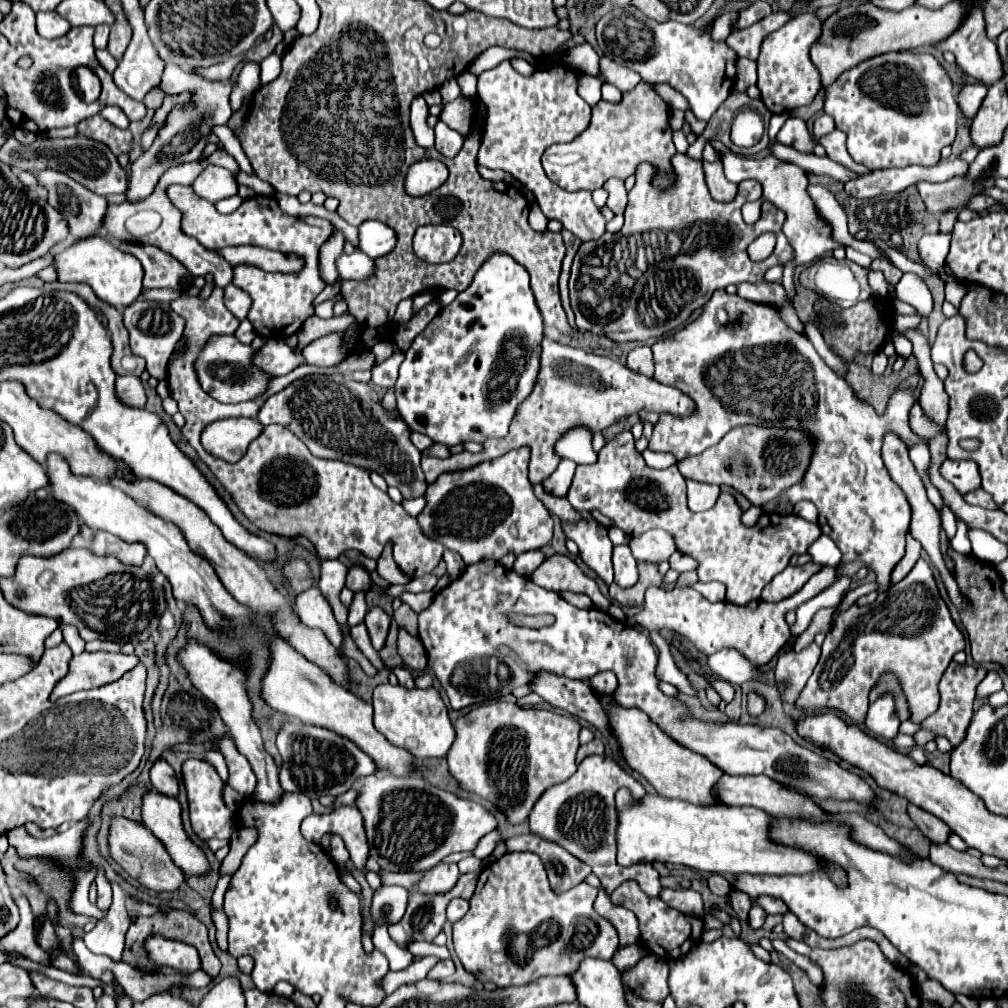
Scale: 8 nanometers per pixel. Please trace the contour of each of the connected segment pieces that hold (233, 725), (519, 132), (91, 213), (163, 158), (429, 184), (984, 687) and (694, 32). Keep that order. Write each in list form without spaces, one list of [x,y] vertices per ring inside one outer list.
[[[188,642],[180,654],[178,654],[182,666],[188,670],[190,680],[196,688],[200,688],[200,692],[212,700],[218,706],[218,712],[222,716],[222,720],[226,722],[232,740],[236,742],[236,748],[240,754],[244,754],[256,774],[256,788],[252,792],[252,800],[256,802],[264,802],[264,804],[278,804],[280,798],[284,796],[284,790],[278,784],[278,768],[272,760],[272,756],[266,754],[264,746],[262,746],[262,738],[260,738],[260,730],[252,720],[252,704],[248,700],[244,682],[246,682],[246,674],[242,668],[220,660],[218,656],[214,656],[206,646],[198,644],[198,642]]]
[[[509,60],[478,76],[478,98],[486,102],[488,118],[478,164],[510,172],[518,182],[534,192],[538,206],[550,220],[560,220],[580,240],[596,240],[604,234],[606,220],[588,192],[568,192],[554,184],[542,164],[542,152],[556,142],[572,142],[590,124],[590,106],[578,94],[580,72],[565,65],[538,69],[534,76],[522,76]]]
[[[44,170],[44,172],[38,172],[36,174],[38,182],[48,190],[48,202],[60,210],[64,214],[64,218],[68,220],[70,224],[70,234],[76,238],[76,240],[82,240],[82,238],[90,238],[90,236],[96,236],[102,228],[102,222],[104,222],[104,216],[106,216],[106,210],[108,210],[108,202],[104,196],[100,194],[94,194],[90,192],[88,188],[84,188],[82,184],[74,182],[70,176],[64,176],[56,170]]]
[[[166,64],[164,70],[164,80],[162,80],[162,90],[168,96],[178,96],[182,92],[190,92],[190,100],[174,106],[166,118],[166,124],[160,128],[158,136],[154,138],[154,144],[150,150],[146,150],[136,162],[130,164],[132,174],[130,174],[130,188],[128,188],[128,200],[142,200],[144,196],[152,194],[152,188],[156,188],[160,176],[172,166],[172,164],[182,164],[182,162],[194,162],[200,158],[204,146],[208,144],[208,136],[212,134],[214,126],[226,124],[232,116],[232,106],[230,106],[230,92],[232,92],[232,82],[212,82],[200,76],[194,70],[180,68],[178,64]]]
[[[420,160],[412,164],[406,176],[406,192],[410,196],[424,196],[438,186],[442,186],[448,178],[448,168],[440,160]]]
[[[988,672],[988,676],[980,682],[978,690],[976,690],[976,696],[980,700],[986,700],[990,694],[994,694],[996,690],[1002,690],[1002,678],[998,676],[998,672]]]
[[[632,6],[632,14],[622,8],[616,8],[614,12],[600,18],[600,22],[596,26],[596,40],[606,56],[612,56],[614,62],[638,72],[642,76],[642,80],[670,84],[672,88],[682,92],[688,98],[694,116],[708,122],[710,116],[728,98],[732,84],[736,82],[736,62],[738,62],[736,52],[732,52],[732,48],[724,40],[722,42],[712,40],[710,30],[712,30],[712,24],[708,24],[704,28],[696,28],[696,26],[684,26],[684,24],[672,22],[672,20],[656,22],[656,20],[646,18],[638,8]]]

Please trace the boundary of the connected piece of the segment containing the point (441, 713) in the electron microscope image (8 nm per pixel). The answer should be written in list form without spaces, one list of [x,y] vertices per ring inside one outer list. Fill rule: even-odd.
[[[380,684],[374,690],[374,726],[392,744],[408,750],[414,758],[438,758],[446,756],[454,742],[454,728],[446,712],[446,704],[436,688],[404,688],[400,684]]]

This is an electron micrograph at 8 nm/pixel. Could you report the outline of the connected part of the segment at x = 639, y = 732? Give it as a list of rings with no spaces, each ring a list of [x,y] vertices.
[[[610,694],[598,696],[610,724],[610,732],[614,734],[620,752],[626,760],[626,764],[634,770],[638,770],[642,776],[650,780],[650,784],[660,792],[660,796],[668,798],[678,798],[678,800],[688,800],[692,804],[716,804],[712,800],[710,792],[716,780],[720,780],[722,772],[716,768],[708,758],[692,752],[690,748],[678,744],[674,738],[670,738],[658,724],[646,716],[646,712],[638,708],[624,708],[614,702]]]

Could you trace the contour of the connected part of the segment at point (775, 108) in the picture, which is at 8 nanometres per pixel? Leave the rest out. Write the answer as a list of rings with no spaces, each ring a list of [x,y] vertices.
[[[802,14],[768,34],[758,56],[758,90],[766,108],[774,114],[808,106],[820,90],[818,70],[810,60],[810,48],[820,40],[822,22],[816,14]]]

